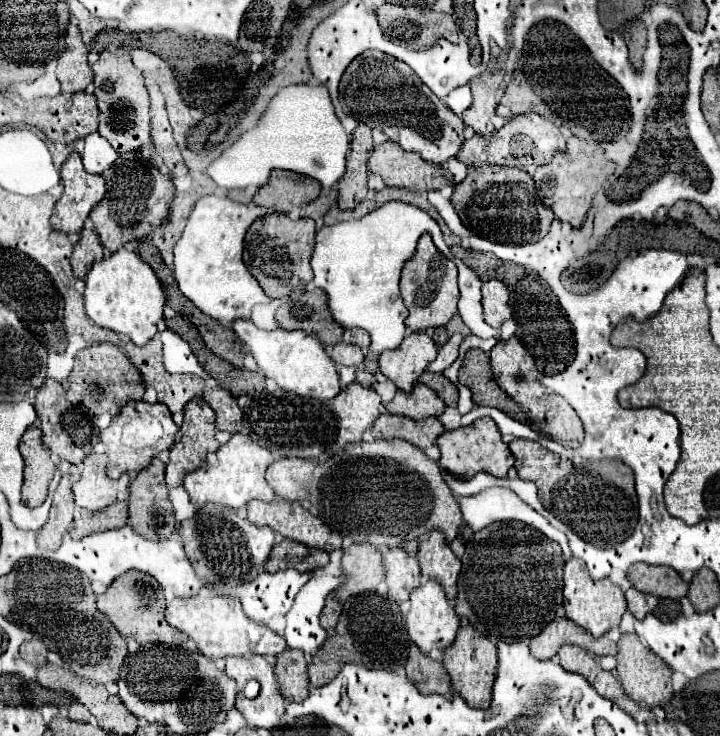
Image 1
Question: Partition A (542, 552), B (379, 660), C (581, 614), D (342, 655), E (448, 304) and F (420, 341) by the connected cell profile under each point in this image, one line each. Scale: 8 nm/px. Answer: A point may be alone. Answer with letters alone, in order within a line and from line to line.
A
B D
C
E
F

